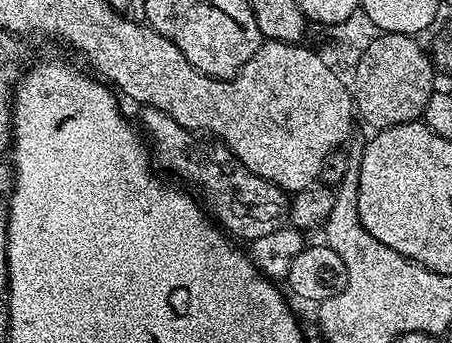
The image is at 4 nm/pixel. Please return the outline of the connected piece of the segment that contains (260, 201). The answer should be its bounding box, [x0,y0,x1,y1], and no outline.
[141,106,289,240]

